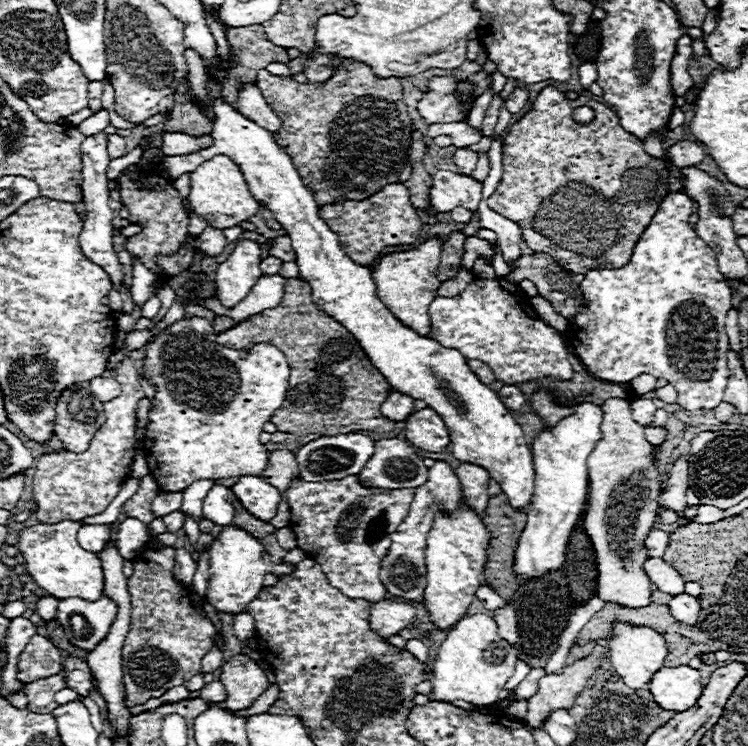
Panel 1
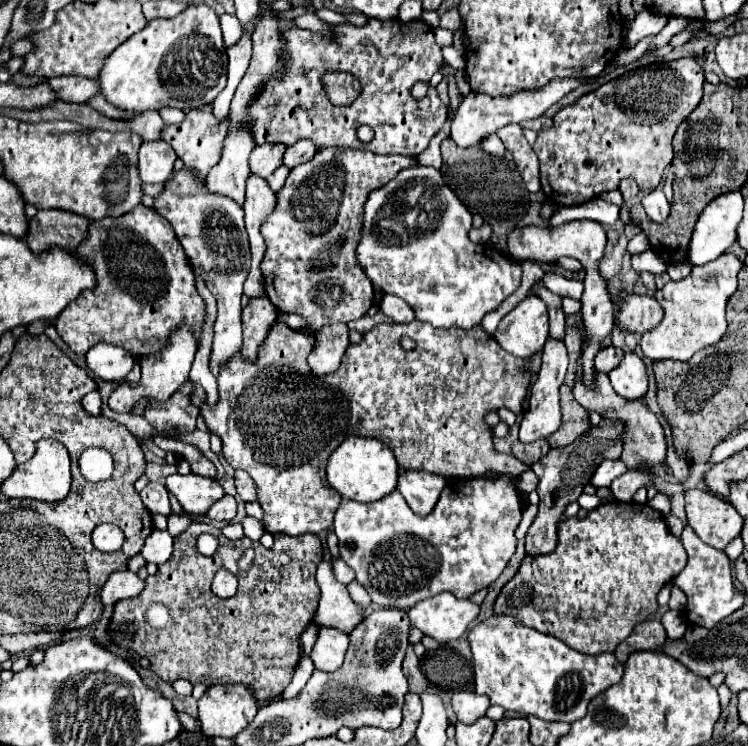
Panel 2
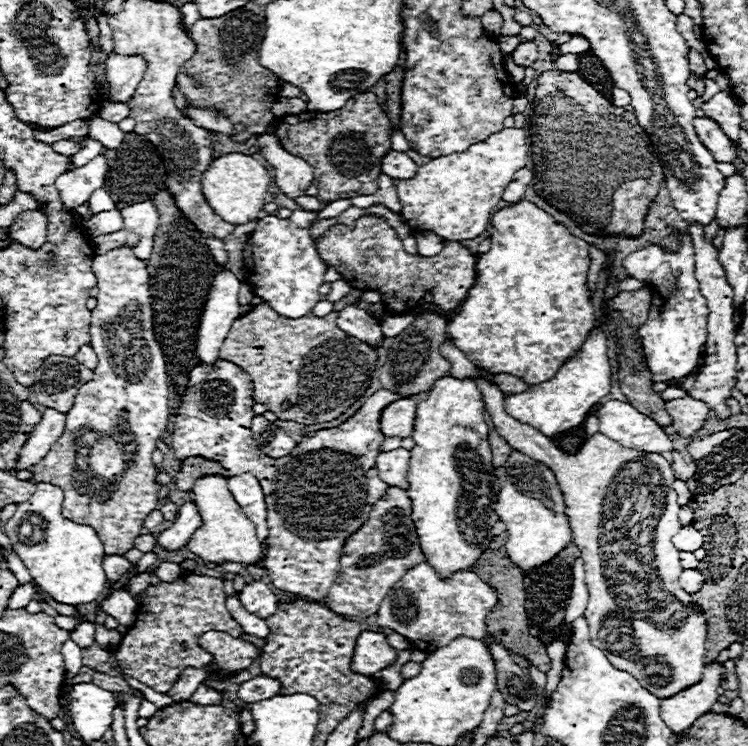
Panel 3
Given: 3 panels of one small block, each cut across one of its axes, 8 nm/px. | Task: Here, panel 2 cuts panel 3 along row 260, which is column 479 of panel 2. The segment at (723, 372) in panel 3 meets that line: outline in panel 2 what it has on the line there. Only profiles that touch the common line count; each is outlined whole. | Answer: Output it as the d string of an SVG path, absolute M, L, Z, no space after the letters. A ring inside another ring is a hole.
M464 690L464 692L454 692L452 696L452 710L456 718L464 724L474 724L478 718L486 716L488 708L490 708L490 700L476 692Z

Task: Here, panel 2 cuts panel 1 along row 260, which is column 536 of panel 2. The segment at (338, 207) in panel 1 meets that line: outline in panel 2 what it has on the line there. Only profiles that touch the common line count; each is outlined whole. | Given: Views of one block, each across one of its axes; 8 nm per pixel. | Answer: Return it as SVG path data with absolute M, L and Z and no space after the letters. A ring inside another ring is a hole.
M276 320L272 324L272 328L268 330L268 336L262 344L262 348L258 350L258 356L256 356L256 362L248 362L240 352L236 352L232 356L232 360L228 360L226 364L220 366L220 374L218 374L218 402L216 406L210 406L210 404L202 404L200 406L200 416L204 418L206 422L206 428L208 432L220 436L220 440L224 440L224 458L226 462L232 466L232 468L242 468L246 470L252 480L254 480L254 486L258 490L258 498L256 502L262 506L262 512L264 512L264 530L270 532L270 534L290 534L290 536L300 536L300 534L306 534L306 532L322 532L322 530L328 530L332 526L332 520L334 520L334 514L340 506L340 496L336 494L336 490L332 486L328 486L328 480L326 480L326 462L330 458L330 454L338 448L338 444L342 444L342 440L346 440L348 436L370 436L370 438L376 438L384 444L388 444L392 448L392 452L396 454L396 460L400 464L400 468L404 470L422 470L422 472L432 472L432 474L438 474L438 476L444 476L444 478L478 478L478 476L484 476L486 472L508 472L508 474L522 474L526 470L530 470L528 464L520 462L516 456L512 454L502 454L498 450L494 450L494 444L492 444L492 436L490 436L490 430L488 430L488 424L484 422L484 416L490 412L490 410L498 410L501 407L507 407L512 410L516 415L520 415L522 412L522 402L524 402L524 396L528 392L528 386L530 386L530 378L538 372L540 368L540 358L542 354L538 352L538 356L532 356L532 360L520 360L516 356L510 356L508 352L504 352L500 348L500 344L496 344L496 340L486 334L482 330L482 326L476 326L472 330L460 330L460 328L432 328L430 324L424 324L424 322L408 322L408 324L378 324L374 326L369 332L363 335L363 340L356 344L350 343L342 362L332 374L328 376L328 382L324 378L318 378L310 372L310 366L308 366L308 354L310 354L310 348L314 344L314 338L310 336L310 332L300 332L300 330L292 330L288 324ZM408 336L416 342L414 350L412 352L406 352L402 350L400 346L400 340Z

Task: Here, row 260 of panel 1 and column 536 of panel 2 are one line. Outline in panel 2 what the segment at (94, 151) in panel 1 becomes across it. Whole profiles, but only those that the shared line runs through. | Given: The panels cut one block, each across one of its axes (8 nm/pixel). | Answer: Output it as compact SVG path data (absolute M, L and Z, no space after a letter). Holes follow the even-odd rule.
M580 78L578 80L552 80L552 84L548 84L548 88L542 88L540 92L516 92L516 96L510 96L510 98L492 98L488 94L470 92L460 102L460 108L458 108L454 122L452 122L450 138L460 148L478 146L484 138L488 138L490 134L496 134L502 126L506 126L510 122L520 124L524 120L540 118L552 104L556 104L564 94L576 90L580 84L582 84Z

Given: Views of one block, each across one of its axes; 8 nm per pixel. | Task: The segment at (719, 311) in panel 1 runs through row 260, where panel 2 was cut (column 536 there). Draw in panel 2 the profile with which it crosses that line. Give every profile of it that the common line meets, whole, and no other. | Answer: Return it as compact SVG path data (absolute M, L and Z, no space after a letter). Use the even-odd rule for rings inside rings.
M492 614L490 618L482 620L476 628L472 628L468 638L472 646L472 660L474 660L474 692L488 696L492 704L498 704L504 710L520 712L522 716L536 716L546 722L560 720L572 724L584 718L588 702L596 694L618 684L624 674L624 666L618 664L614 654L608 652L596 656L582 654L550 634L542 634L534 628L524 626L514 616Z

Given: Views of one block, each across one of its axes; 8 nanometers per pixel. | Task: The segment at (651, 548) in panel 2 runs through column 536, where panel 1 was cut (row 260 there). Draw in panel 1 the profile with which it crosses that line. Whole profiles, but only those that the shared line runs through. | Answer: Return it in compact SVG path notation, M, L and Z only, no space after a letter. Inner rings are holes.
M546 86L536 96L532 108L520 118L520 122L512 124L508 128L508 134L506 134L506 138L502 142L502 178L500 178L494 194L488 198L488 206L490 206L490 210L494 210L500 216L516 222L522 228L522 238L524 238L524 242L528 244L530 250L534 250L534 252L548 252L560 266L564 266L572 274L586 274L586 272L596 270L596 268L622 268L622 266L626 266L630 262L632 252L634 252L634 244L638 242L638 238L642 236L642 232L646 230L646 226L650 224L652 216L656 214L656 210L660 206L660 200L666 194L668 194L668 168L666 168L666 162L660 160L660 158L654 158L654 156L646 154L644 146L642 146L642 140L636 138L634 134L626 132L620 126L620 118L610 108L606 108L604 104L596 102L590 96L580 96L576 100L568 100L554 86ZM582 104L590 106L594 110L594 114L596 114L596 120L592 124L588 124L588 126L580 126L580 124L576 124L572 120L574 108L578 108Z

